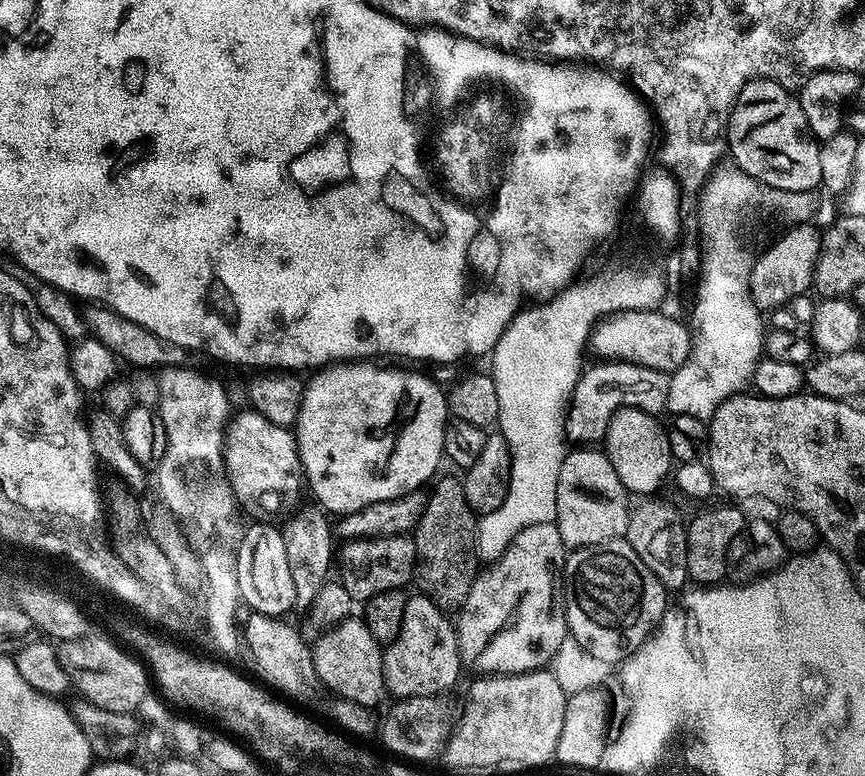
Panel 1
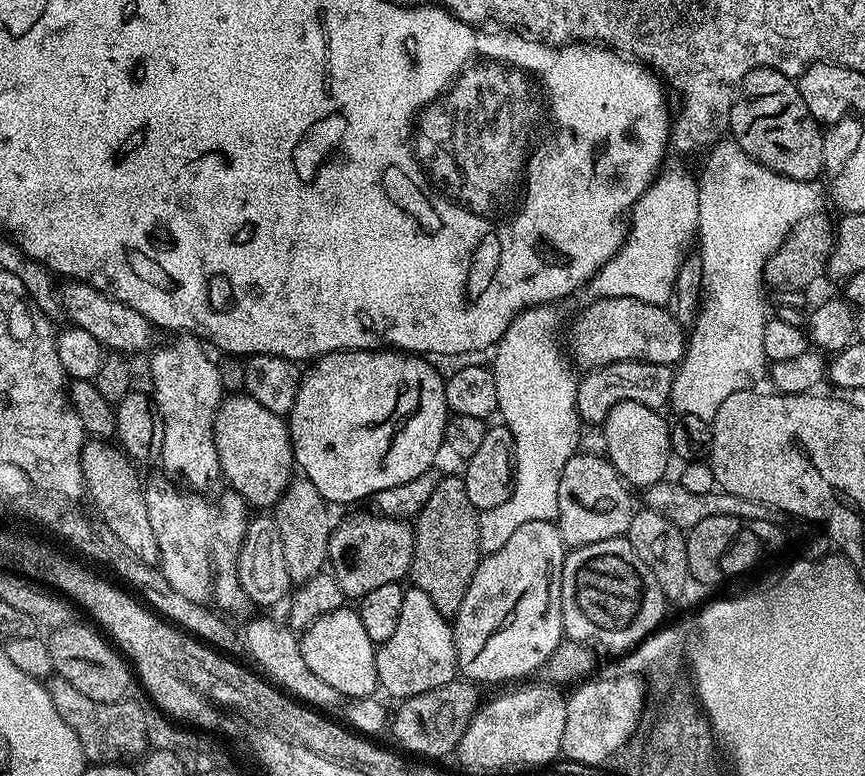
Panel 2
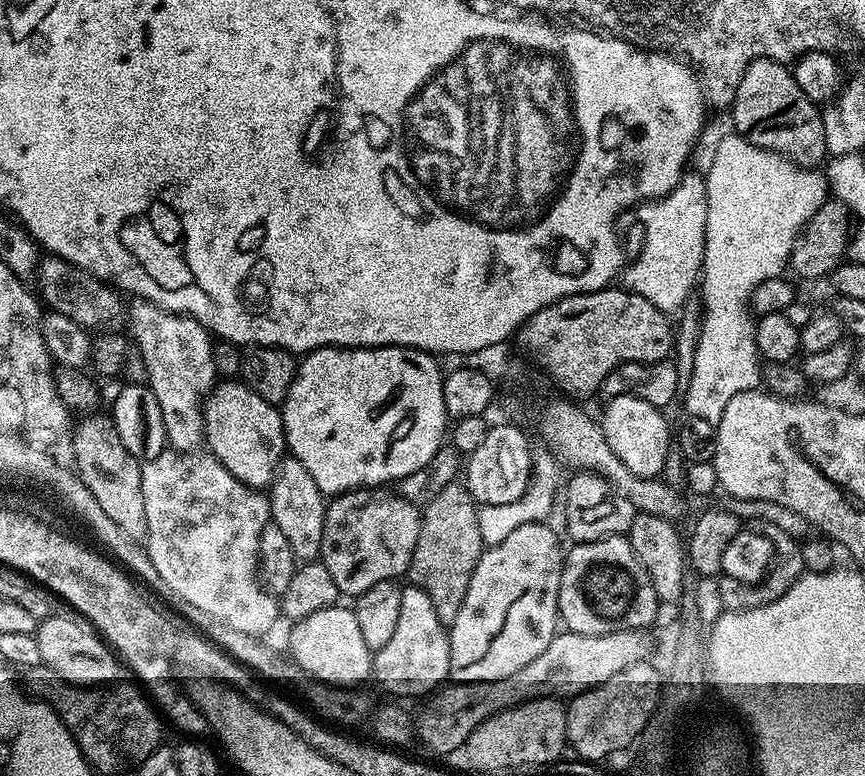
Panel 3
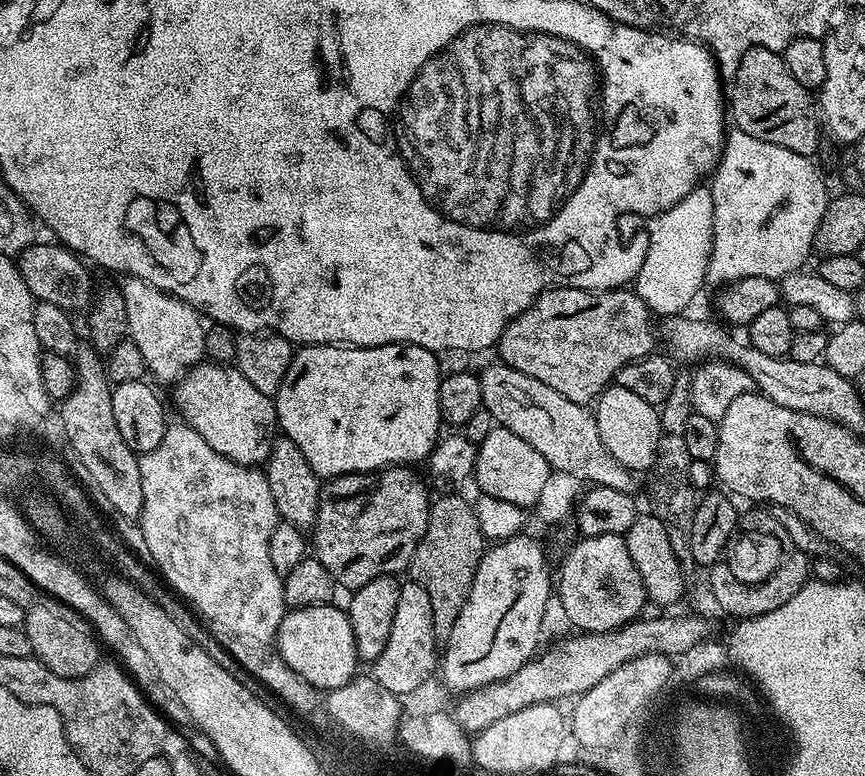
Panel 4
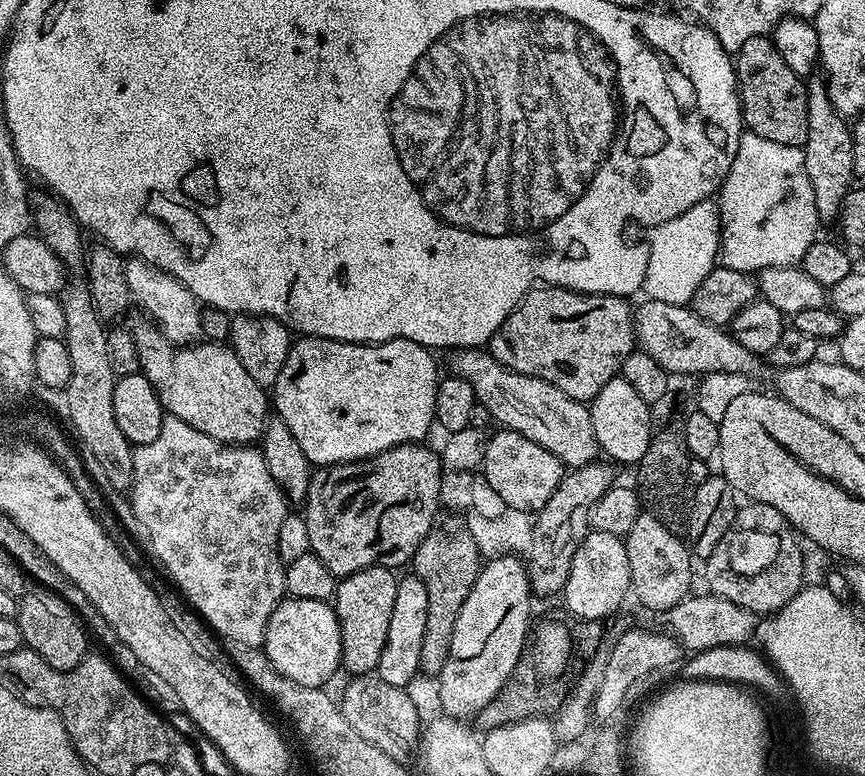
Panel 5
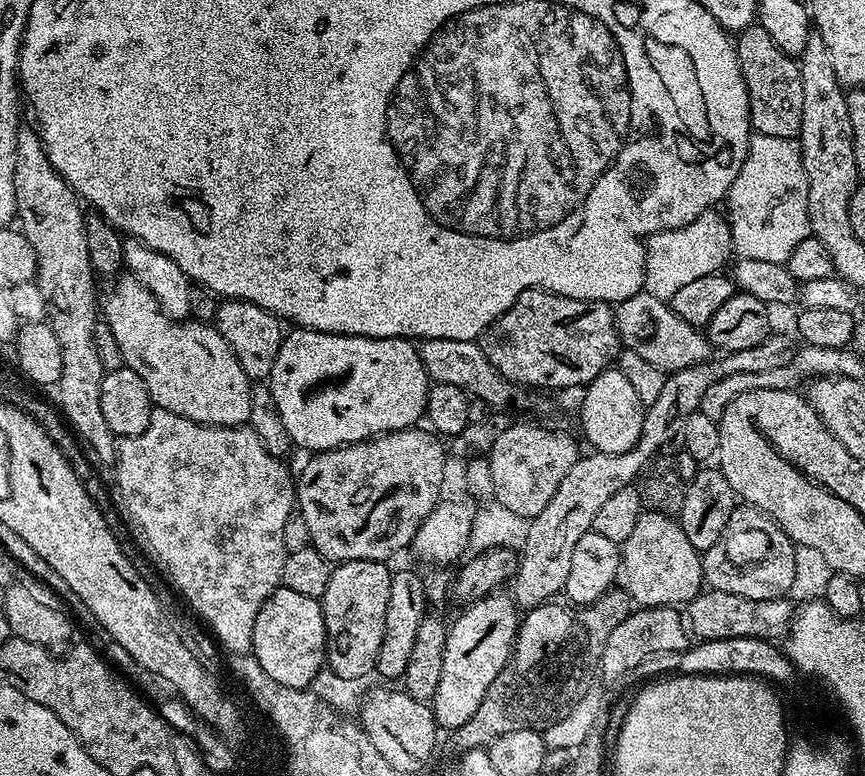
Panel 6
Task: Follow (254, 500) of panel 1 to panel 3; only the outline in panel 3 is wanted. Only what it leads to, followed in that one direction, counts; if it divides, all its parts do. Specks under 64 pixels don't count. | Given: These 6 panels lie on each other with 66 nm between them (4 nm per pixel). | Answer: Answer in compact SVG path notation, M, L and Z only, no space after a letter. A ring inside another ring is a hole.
M236 378L217 383L204 402L204 434L207 447L246 486L267 489L276 467L286 455L284 418L277 405L258 398L254 390Z

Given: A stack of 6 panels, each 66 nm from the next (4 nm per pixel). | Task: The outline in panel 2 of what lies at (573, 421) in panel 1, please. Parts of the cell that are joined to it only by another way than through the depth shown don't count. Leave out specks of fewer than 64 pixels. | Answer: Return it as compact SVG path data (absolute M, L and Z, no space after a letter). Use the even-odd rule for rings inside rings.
M623 360L604 368L593 368L576 386L576 415L588 424L603 425L618 402L638 402L647 408L663 409L672 398L673 369L667 364L644 364L641 360Z

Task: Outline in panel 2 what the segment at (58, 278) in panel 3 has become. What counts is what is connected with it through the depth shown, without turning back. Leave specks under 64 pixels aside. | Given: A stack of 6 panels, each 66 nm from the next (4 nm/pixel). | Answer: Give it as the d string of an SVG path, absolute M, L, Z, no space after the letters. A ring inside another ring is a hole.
M68 280L59 285L59 290L60 300L64 303L64 312L72 318L71 323L86 330L86 334L94 334L94 338L98 338L98 342L103 344L105 349L116 354L129 354L128 352L148 354L153 351L152 323L133 308L118 302L115 296L99 292L92 284L83 280Z

